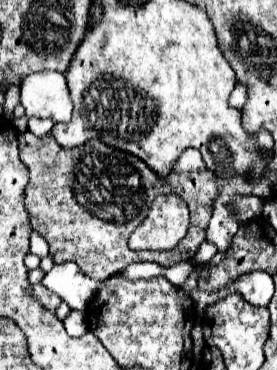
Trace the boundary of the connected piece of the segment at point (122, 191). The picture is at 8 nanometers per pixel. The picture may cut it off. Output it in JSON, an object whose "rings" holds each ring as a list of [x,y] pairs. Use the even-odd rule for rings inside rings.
{"rings":[[[22,132],[18,134],[20,142],[20,160],[28,166],[30,170],[30,182],[24,190],[24,206],[30,216],[30,226],[44,236],[44,240],[50,246],[50,256],[54,258],[56,264],[62,262],[76,262],[80,272],[94,278],[94,280],[106,280],[116,272],[122,272],[128,264],[132,262],[156,262],[164,268],[170,268],[182,260],[192,260],[198,246],[206,240],[206,228],[208,220],[212,216],[212,204],[216,198],[216,176],[212,170],[206,168],[202,162],[200,152],[196,150],[186,150],[180,160],[176,162],[176,168],[168,180],[160,180],[140,158],[134,158],[130,154],[124,154],[122,150],[114,150],[106,144],[102,144],[98,138],[76,146],[76,148],[62,148],[52,134],[48,136],[34,136],[32,132]],[[160,194],[176,194],[180,196],[190,210],[190,228],[186,238],[172,250],[166,252],[166,258],[162,260],[162,252],[132,252],[128,250],[128,236],[132,230],[148,216],[148,208],[154,202],[156,196]]]}

